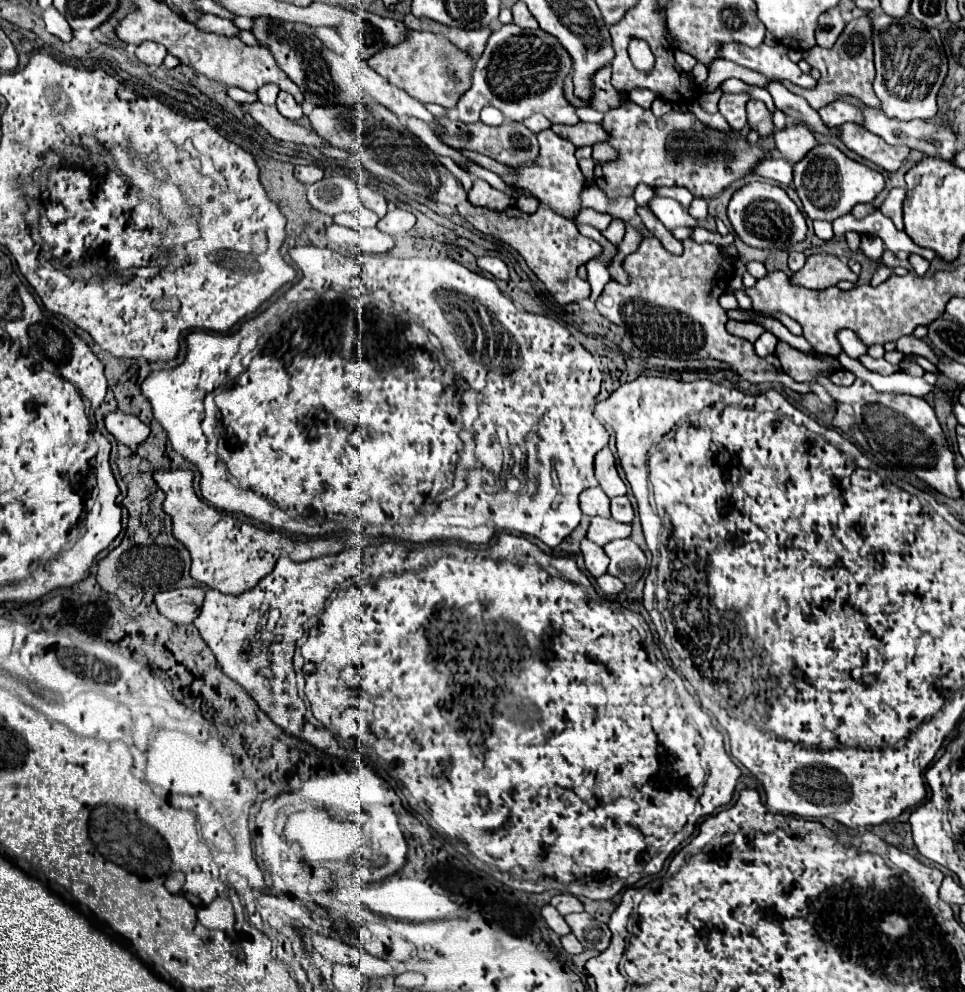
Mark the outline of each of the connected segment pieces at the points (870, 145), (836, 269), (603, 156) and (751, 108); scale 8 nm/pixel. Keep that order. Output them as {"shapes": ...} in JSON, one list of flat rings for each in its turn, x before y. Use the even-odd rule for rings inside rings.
{"shapes":[[[854,122,840,126,840,138,850,150,874,162,876,166,882,166,888,172,896,172,904,164,910,152,910,148,886,144,880,136,868,132,864,126]],[[814,254,806,260,806,264,792,276,794,284,822,290,828,286,838,284,840,280,856,282,858,276,850,270,846,262,832,254]],[[596,142,592,148,594,148,594,154,592,154,594,160,614,160,616,156,614,148,608,142]],[[750,100,746,104,746,110,748,110,748,124,752,130,758,132,760,138,768,138,770,134,776,132,772,122,772,112,768,112,762,100]]]}

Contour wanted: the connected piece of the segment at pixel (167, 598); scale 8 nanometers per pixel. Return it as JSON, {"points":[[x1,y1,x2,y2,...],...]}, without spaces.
{"points":[[176,588,176,590,158,592,154,596,154,604,158,612,170,618,174,624,194,622,202,602,204,602,202,588]]}

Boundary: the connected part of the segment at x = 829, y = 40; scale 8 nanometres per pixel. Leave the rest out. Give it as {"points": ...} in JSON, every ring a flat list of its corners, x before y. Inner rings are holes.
{"points":[[832,8,828,12,824,12,824,16,820,16,820,24,816,28,816,40,818,40,818,46,824,46,824,48,832,48,836,38,840,36,840,32,844,30,844,18,840,14,838,8]]}

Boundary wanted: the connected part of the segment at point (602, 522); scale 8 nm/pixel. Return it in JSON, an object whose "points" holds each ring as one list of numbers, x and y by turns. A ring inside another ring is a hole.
{"points":[[592,518,590,528,586,532,586,538,592,540,598,546,604,546,616,538,628,538,630,536,630,524,616,522,612,518]]}

